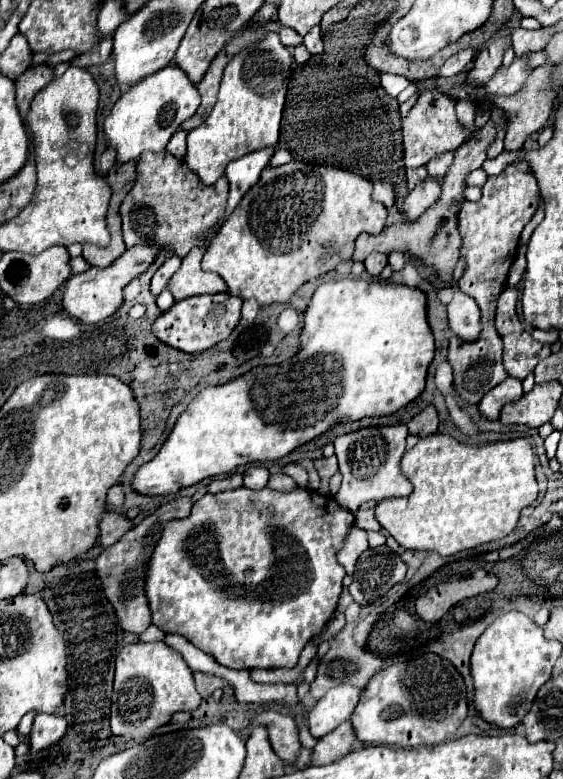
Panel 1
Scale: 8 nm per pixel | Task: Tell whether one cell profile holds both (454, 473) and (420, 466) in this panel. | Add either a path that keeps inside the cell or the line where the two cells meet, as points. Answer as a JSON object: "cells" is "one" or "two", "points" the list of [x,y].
{"cells":"one","points":[[450,456]]}

